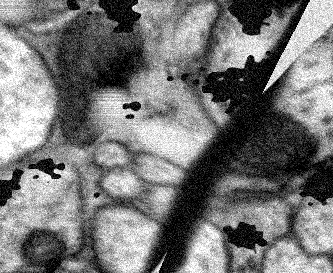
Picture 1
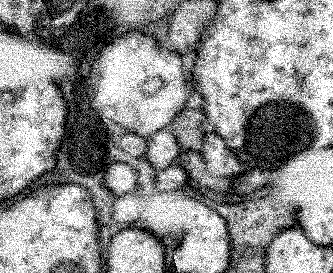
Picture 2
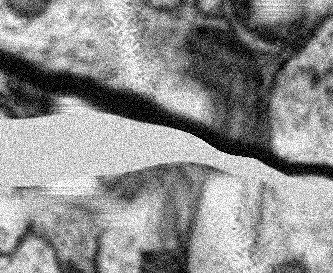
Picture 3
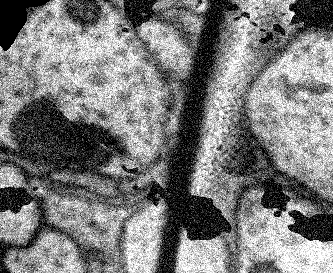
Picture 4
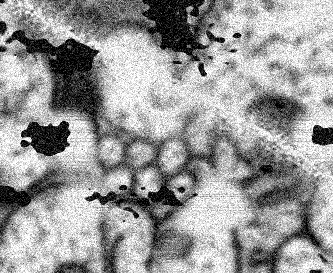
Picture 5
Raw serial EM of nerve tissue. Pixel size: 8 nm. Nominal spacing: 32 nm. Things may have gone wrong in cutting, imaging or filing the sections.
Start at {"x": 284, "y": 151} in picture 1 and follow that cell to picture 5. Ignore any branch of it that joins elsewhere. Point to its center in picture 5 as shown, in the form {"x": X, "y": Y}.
{"x": 279, "y": 62}

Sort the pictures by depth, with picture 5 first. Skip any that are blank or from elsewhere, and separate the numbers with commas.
5, 2, 4, 3, 1

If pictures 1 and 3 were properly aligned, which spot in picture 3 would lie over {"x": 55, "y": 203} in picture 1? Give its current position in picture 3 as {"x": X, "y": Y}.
{"x": 283, "y": 224}

